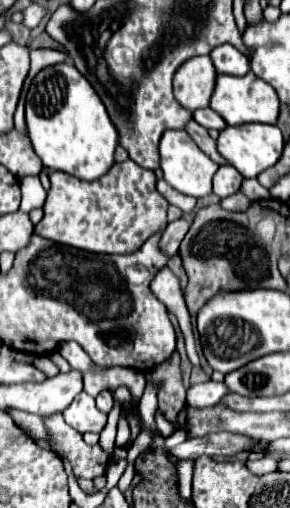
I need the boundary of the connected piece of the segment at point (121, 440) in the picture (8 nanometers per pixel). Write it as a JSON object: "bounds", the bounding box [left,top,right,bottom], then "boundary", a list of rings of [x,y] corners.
{"bounds":[115,417,132,449],"boundary":[[[120,417],[118,422],[115,442],[117,447],[121,447],[125,449],[128,449],[132,444],[131,431],[128,421],[122,417]]]}

